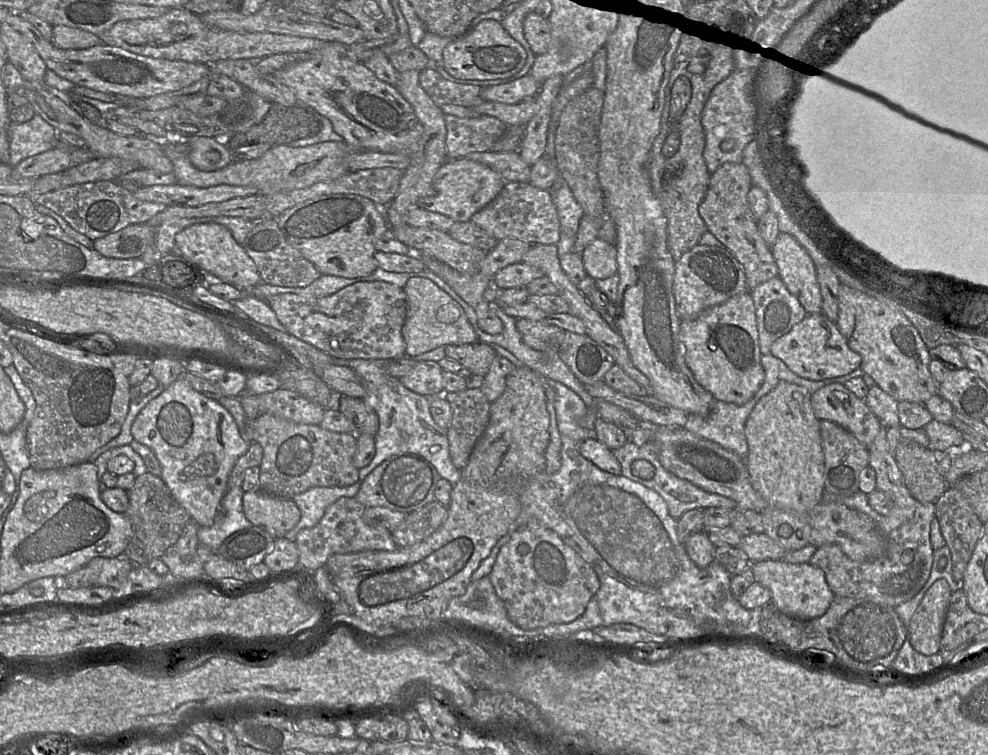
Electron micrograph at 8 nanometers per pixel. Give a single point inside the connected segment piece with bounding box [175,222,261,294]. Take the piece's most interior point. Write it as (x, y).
(211, 246)

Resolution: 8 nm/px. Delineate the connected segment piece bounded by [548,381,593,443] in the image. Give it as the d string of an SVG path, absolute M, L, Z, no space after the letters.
M549 381L555 391L555 409L560 435L583 442L593 437L593 433L579 425L579 420L586 415L588 407L570 388L556 381Z

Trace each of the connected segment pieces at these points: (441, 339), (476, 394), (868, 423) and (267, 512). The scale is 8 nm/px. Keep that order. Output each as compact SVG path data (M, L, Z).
M413 277L406 282L403 290L407 295L406 320L402 327L406 355L417 356L441 346L479 341L463 308L434 282L427 278Z
M480 388L444 392L444 397L452 410L447 430L450 458L457 469L463 470L487 427L491 403Z
M831 383L811 396L817 419L827 420L853 434L869 450L882 425L864 399L857 397L844 384Z
M261 490L244 492L243 512L253 526L264 529L274 539L284 537L301 518L301 512L292 499Z

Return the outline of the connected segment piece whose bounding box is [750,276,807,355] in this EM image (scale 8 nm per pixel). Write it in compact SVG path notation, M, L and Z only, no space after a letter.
M779 276L756 286L750 295L755 307L760 353L769 355L773 342L801 322L807 312Z

